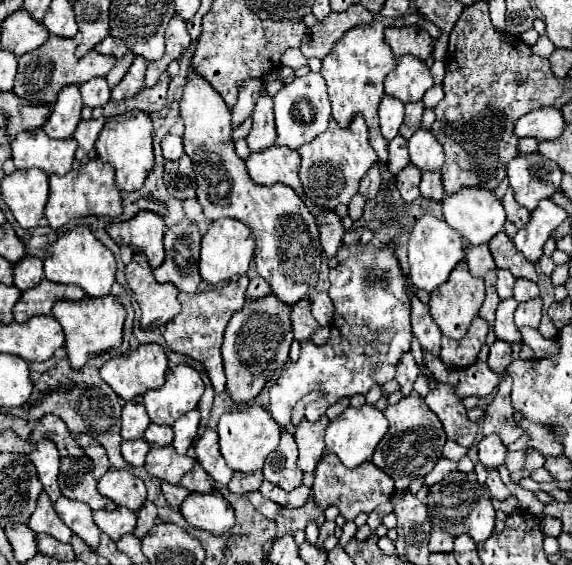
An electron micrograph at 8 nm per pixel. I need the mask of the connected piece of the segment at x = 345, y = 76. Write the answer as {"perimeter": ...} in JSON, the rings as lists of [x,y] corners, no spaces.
{"perimeter":[[[375,19],[369,25],[357,25],[357,29],[351,29],[337,41],[333,51],[323,59],[323,69],[321,75],[327,81],[327,91],[329,91],[329,101],[333,105],[333,119],[339,123],[339,127],[347,127],[353,115],[363,115],[365,121],[369,121],[369,143],[375,149],[379,163],[387,169],[387,145],[385,137],[381,137],[379,131],[379,119],[377,119],[377,105],[383,97],[383,79],[395,69],[397,61],[393,53],[389,53],[389,45],[385,45],[383,39],[385,25],[383,21]]]}

